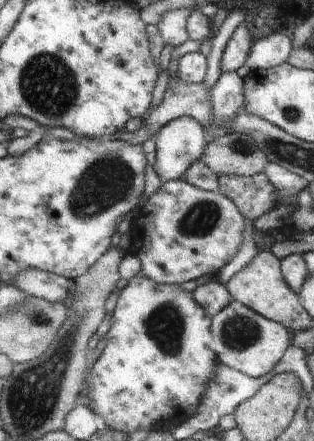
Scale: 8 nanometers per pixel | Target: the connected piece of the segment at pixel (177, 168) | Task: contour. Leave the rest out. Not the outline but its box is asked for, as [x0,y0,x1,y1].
[153,116,207,182]

